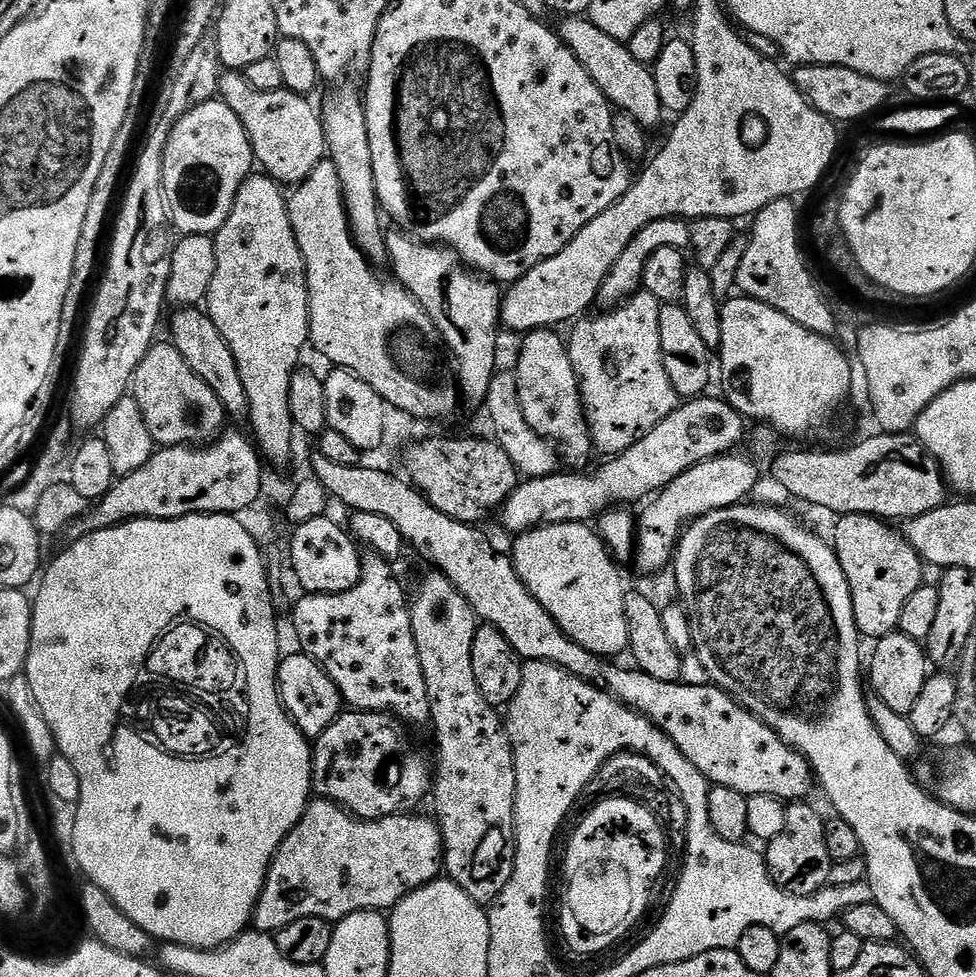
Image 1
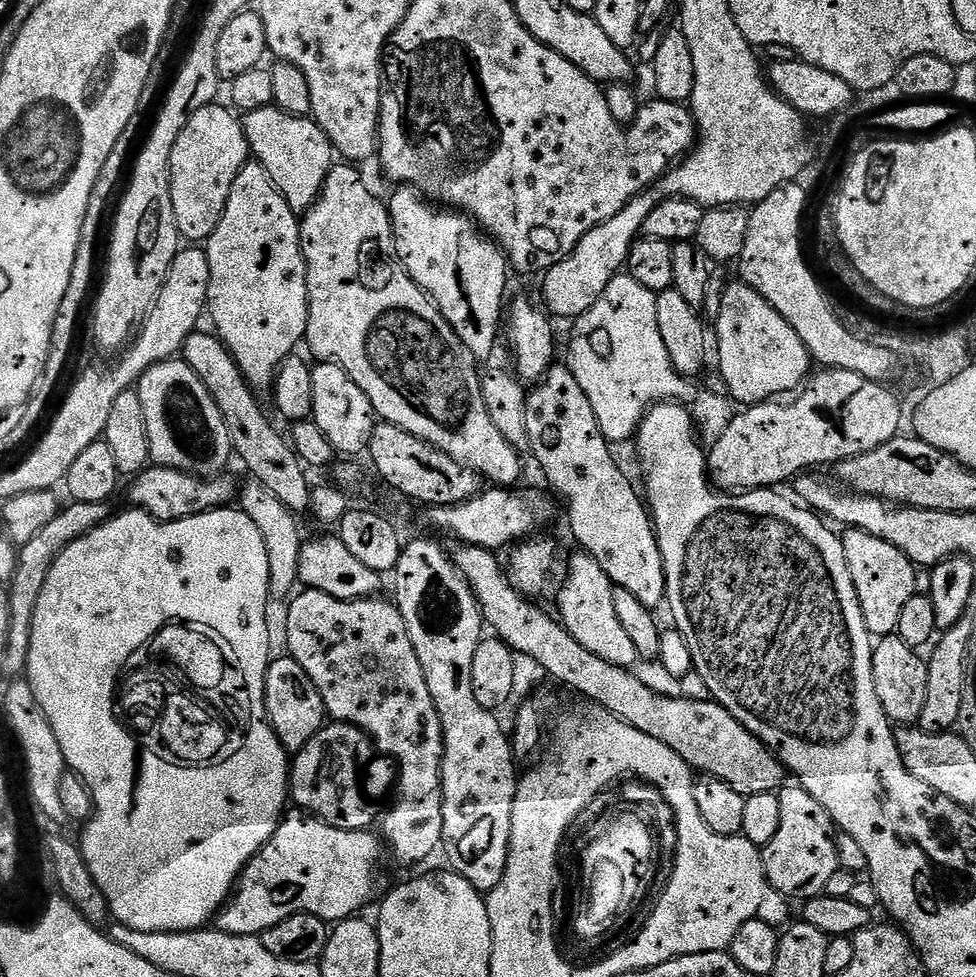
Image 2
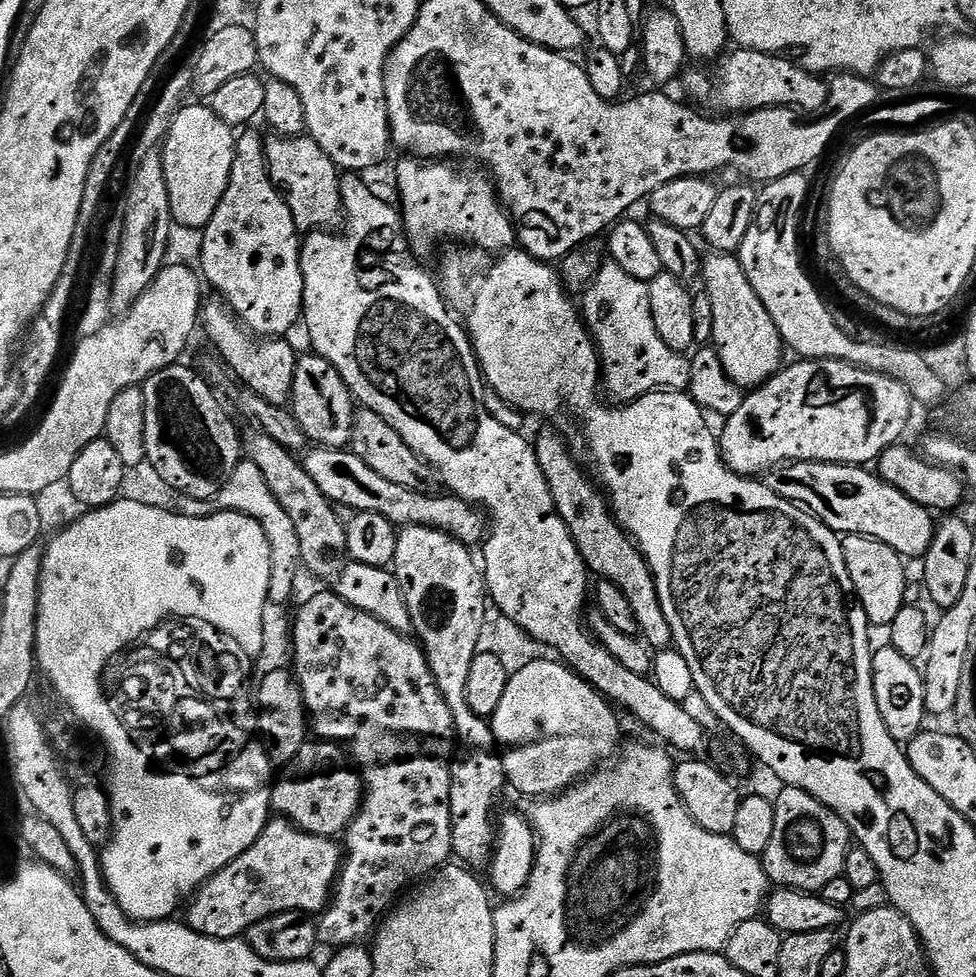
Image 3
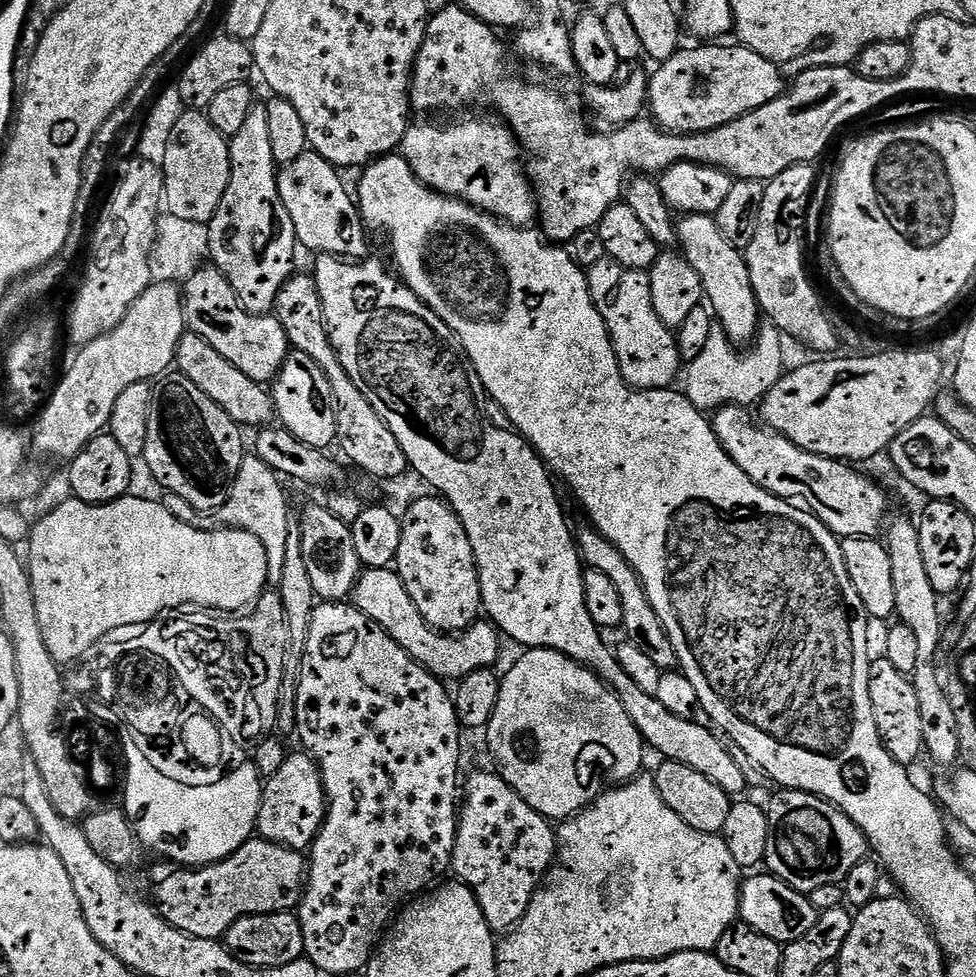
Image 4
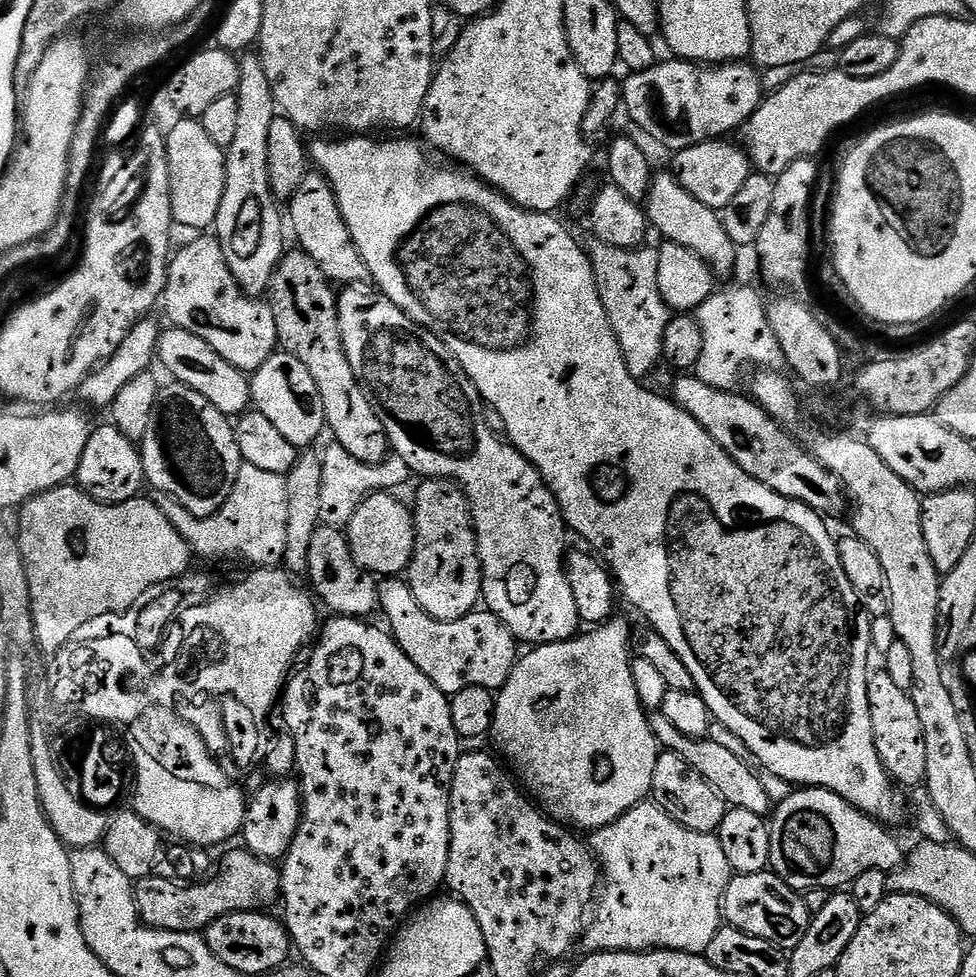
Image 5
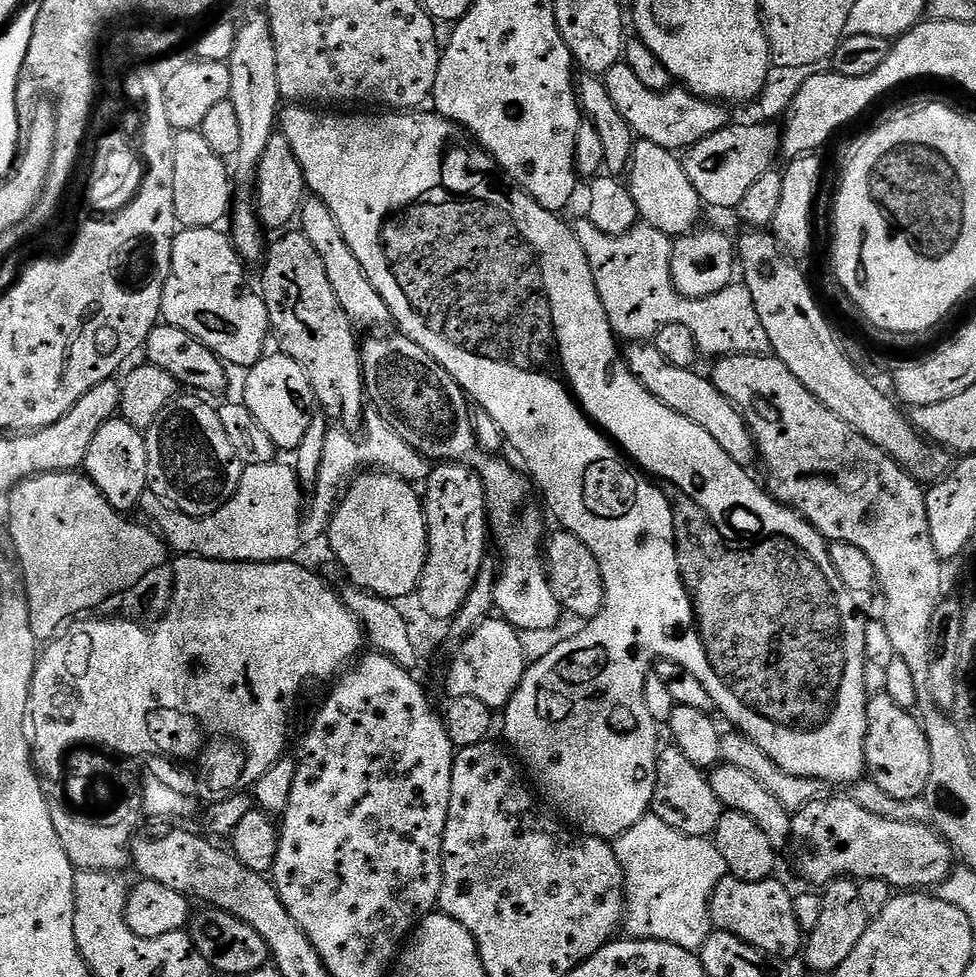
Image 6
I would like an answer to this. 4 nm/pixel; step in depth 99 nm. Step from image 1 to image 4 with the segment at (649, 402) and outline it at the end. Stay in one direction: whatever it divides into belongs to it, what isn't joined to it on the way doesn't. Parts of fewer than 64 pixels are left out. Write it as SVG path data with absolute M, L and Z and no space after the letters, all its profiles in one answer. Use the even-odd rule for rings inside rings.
M607 258L599 259L593 262L592 269L587 269L586 275L594 306L598 306L598 314L602 314L608 327L622 378L637 390L672 388L682 361L673 329L666 327L662 318L654 314L648 272L630 270ZM769 320L763 321L757 329L756 339L745 351L745 357L725 332L719 326L714 326L703 351L685 367L685 396L703 412L715 412L726 405L747 408L757 405L779 382L786 370L783 342L785 343L784 336L780 329L774 327Z

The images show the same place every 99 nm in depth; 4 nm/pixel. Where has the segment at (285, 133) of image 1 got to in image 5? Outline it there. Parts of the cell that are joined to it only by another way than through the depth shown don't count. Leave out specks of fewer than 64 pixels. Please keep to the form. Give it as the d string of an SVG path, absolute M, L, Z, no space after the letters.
M309 171L307 178L298 186L298 194L294 194L286 204L286 216L290 221L290 232L296 235L299 251L305 252L326 274L326 278L331 280L336 286L356 286L369 279L368 267L346 226L346 218L342 218L342 210L338 206L338 198L329 182L319 171Z

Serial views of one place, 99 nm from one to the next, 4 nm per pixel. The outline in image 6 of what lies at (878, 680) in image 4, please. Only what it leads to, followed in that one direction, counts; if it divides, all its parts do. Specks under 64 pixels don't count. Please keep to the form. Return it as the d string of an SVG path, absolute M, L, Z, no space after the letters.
M886 691L873 692L868 697L864 766L867 779L873 780L882 790L886 790L890 798L919 800L924 796L926 786L930 782L930 742L926 738L926 730L909 709L898 706L898 702L894 702L894 698L890 698Z

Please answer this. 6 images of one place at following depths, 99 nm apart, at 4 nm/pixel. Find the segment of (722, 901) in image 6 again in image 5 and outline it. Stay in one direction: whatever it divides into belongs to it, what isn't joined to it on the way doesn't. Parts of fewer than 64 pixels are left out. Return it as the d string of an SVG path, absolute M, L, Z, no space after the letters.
M769 870L745 876L733 875L732 881L726 886L722 916L727 927L754 934L754 938L766 938L766 942L774 947L790 950L802 942L813 913L809 912L801 893L795 892Z

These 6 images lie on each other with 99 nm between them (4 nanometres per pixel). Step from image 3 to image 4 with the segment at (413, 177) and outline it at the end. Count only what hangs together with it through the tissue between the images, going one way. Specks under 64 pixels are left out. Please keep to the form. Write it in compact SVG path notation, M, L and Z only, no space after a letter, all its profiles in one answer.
M499 119L460 120L457 124L412 122L398 152L417 180L444 196L453 196L516 228L537 219L536 194L522 163L522 149L511 128Z

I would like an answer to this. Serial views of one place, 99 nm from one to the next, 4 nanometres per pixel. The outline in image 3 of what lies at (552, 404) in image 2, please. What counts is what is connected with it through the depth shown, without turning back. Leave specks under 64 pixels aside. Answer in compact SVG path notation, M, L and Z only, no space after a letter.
M544 428L534 436L534 447L538 466L542 466L542 478L546 478L546 486L550 486L554 506L562 522L566 522L570 538L574 538L574 546L578 546L578 554L582 554L589 573L618 586L618 590L626 594L626 602L630 602L630 610L634 610L639 639L649 649L663 650L673 647L670 622L666 622L666 614L662 614L662 602L658 598L654 574L637 548L636 541L621 528L616 517L612 515L605 493L597 487L591 475L588 477L583 472L585 469L581 461L572 457L567 442L554 429Z

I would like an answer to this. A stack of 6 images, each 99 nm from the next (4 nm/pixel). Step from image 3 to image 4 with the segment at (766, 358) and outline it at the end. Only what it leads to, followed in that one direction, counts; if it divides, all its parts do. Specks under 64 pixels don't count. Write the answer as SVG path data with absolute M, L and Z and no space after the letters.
M681 215L676 226L676 244L686 262L698 270L698 278L702 278L704 300L714 313L720 329L734 345L751 345L762 323L762 313L752 289L744 252L730 246L730 241L722 234L722 230L718 230L715 216Z

